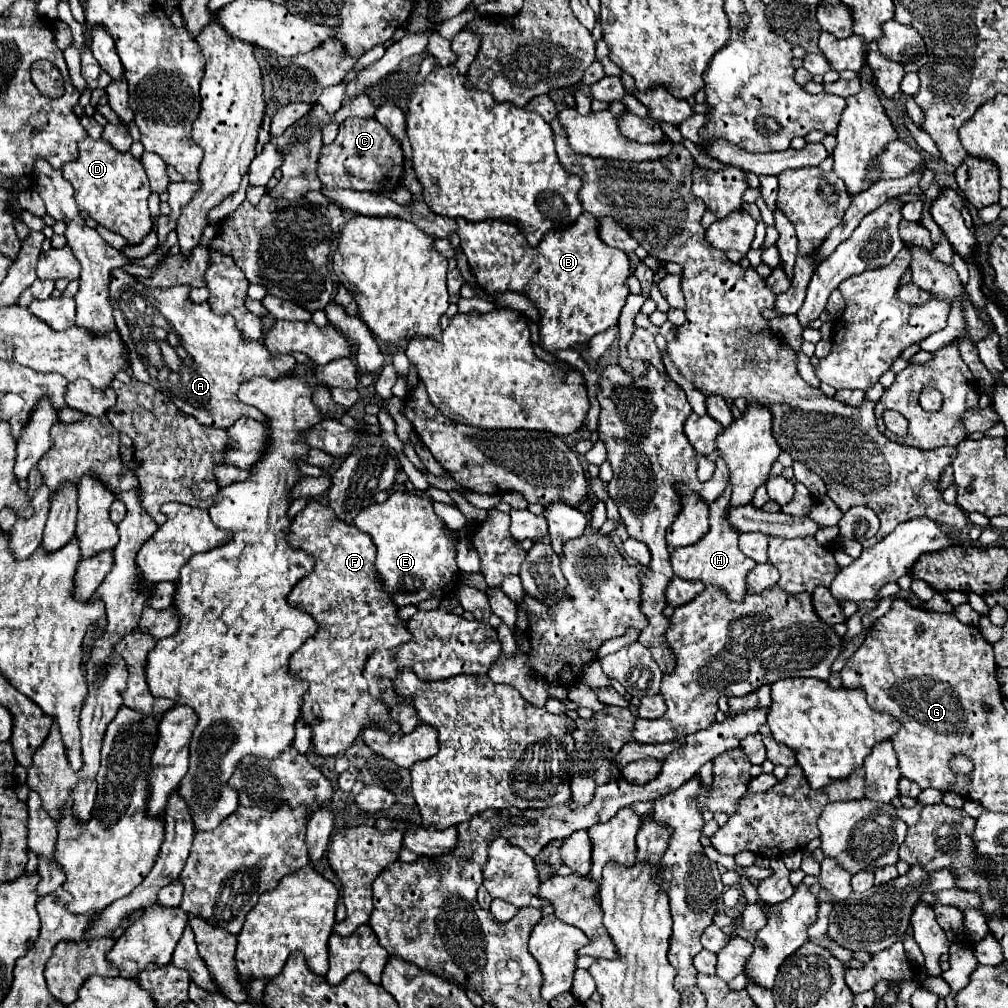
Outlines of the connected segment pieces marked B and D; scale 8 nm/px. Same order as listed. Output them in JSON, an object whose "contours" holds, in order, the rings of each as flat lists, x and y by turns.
{"contours":[[[583,212,579,220,571,224,571,228,565,228,563,232,549,232,535,248,531,248,521,232,517,232,515,224,507,220,467,222,457,218,457,234,461,238,461,248,467,256,469,268,485,292,523,292,533,300,541,312,539,334,541,346,547,352,589,342,591,336,617,324,619,312,629,294,625,280,631,276,631,262,623,250,611,248,599,238,599,220,595,216]],[[83,116,81,124,95,140,87,136,79,142,79,158,71,164,65,164,61,168,62,175,75,188,75,200,81,210,85,210,97,224,127,238,129,244,139,244,153,228,147,208,147,198,151,190,147,184,145,168,141,160,133,158,129,152,123,154,111,148,107,140,101,140,103,126,99,126,91,116]]]}

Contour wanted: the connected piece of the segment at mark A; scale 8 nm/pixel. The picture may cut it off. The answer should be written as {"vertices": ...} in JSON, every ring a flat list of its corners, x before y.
{"vertices":[[115,268,111,272,109,300,113,304,113,318,115,318,117,330,129,348,131,370,135,380,151,384,155,390,169,396,181,412,195,416,197,422,205,426,229,428,241,416,251,416,259,422,265,422,265,416,257,408,239,402,237,388,241,386,241,382,255,376,267,376,271,380,277,380,281,376,291,374,291,370,295,368,295,358,291,354,271,356,267,346,261,340,247,340,239,330,235,330,233,316,215,314,209,302,193,304,189,300,189,292,191,288,185,284,173,286,173,288,145,286,123,268]]}

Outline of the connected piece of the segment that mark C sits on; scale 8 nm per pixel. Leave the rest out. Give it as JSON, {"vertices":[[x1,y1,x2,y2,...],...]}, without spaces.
{"vertices":[[347,118,339,126,335,142,321,148,317,176,329,188,389,192,401,182,403,150,375,118]]}

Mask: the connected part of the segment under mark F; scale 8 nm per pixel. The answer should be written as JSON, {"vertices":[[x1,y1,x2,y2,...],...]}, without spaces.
{"vertices":[[311,500,293,520,289,542,293,548,301,548,315,556,315,570,311,576,303,578,289,594,289,604,305,610,319,622,319,632,303,642,303,646,291,656,291,674,309,682,309,690,303,696,301,716,313,728,313,748,319,756,337,756,345,752,357,738,359,730,367,724,387,722,389,708,381,700,375,700,369,694,367,682,363,678,363,668,367,658,377,648,395,648,411,640,411,632,407,632,405,622,399,618,397,604,391,604,391,594,383,588,383,580,375,572,375,544,373,540,357,532,353,524,343,524,335,520,335,512,325,502]]}

